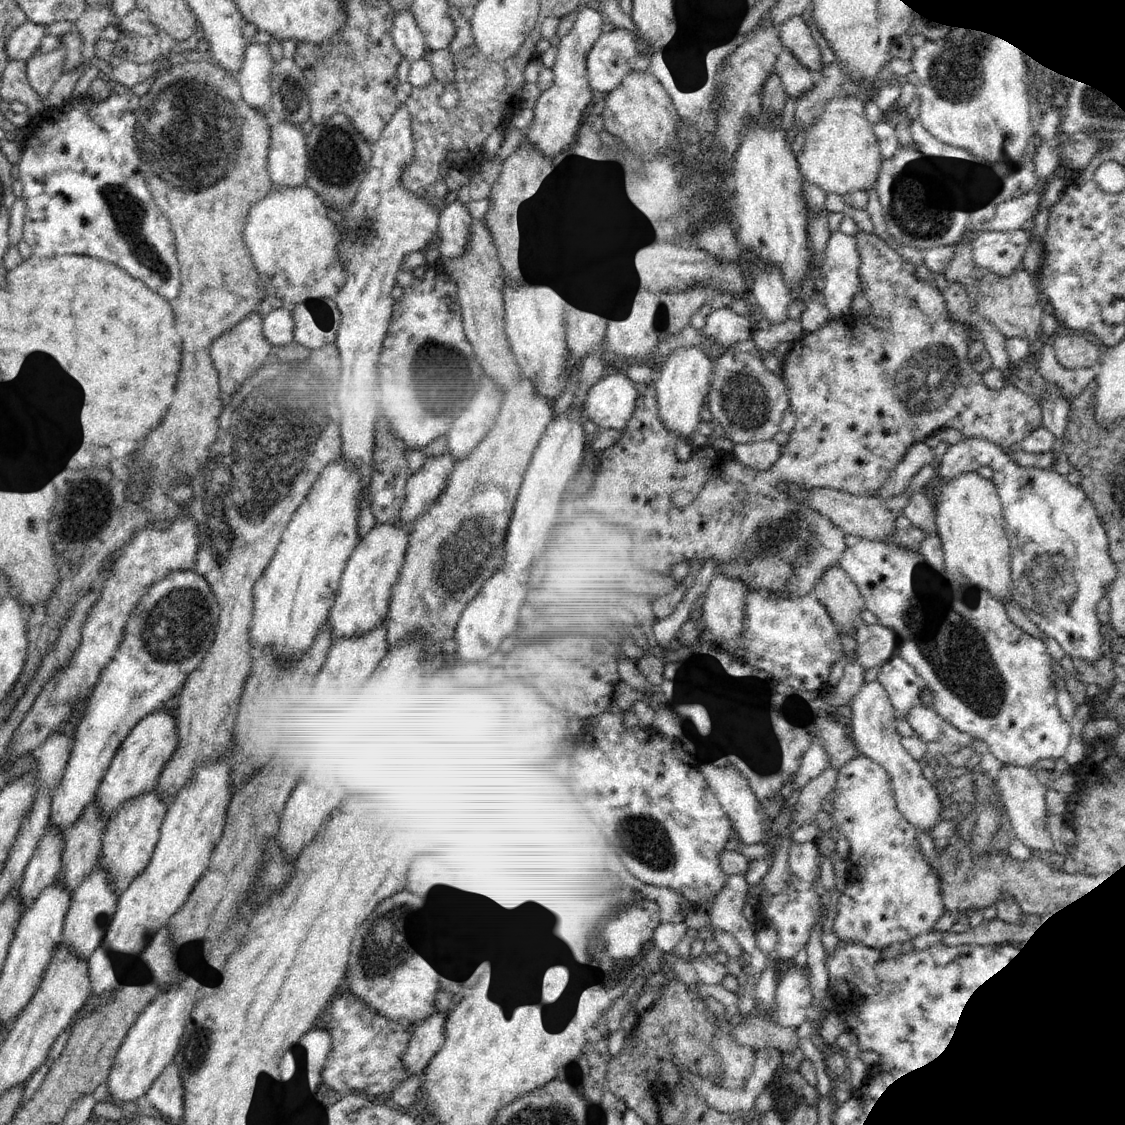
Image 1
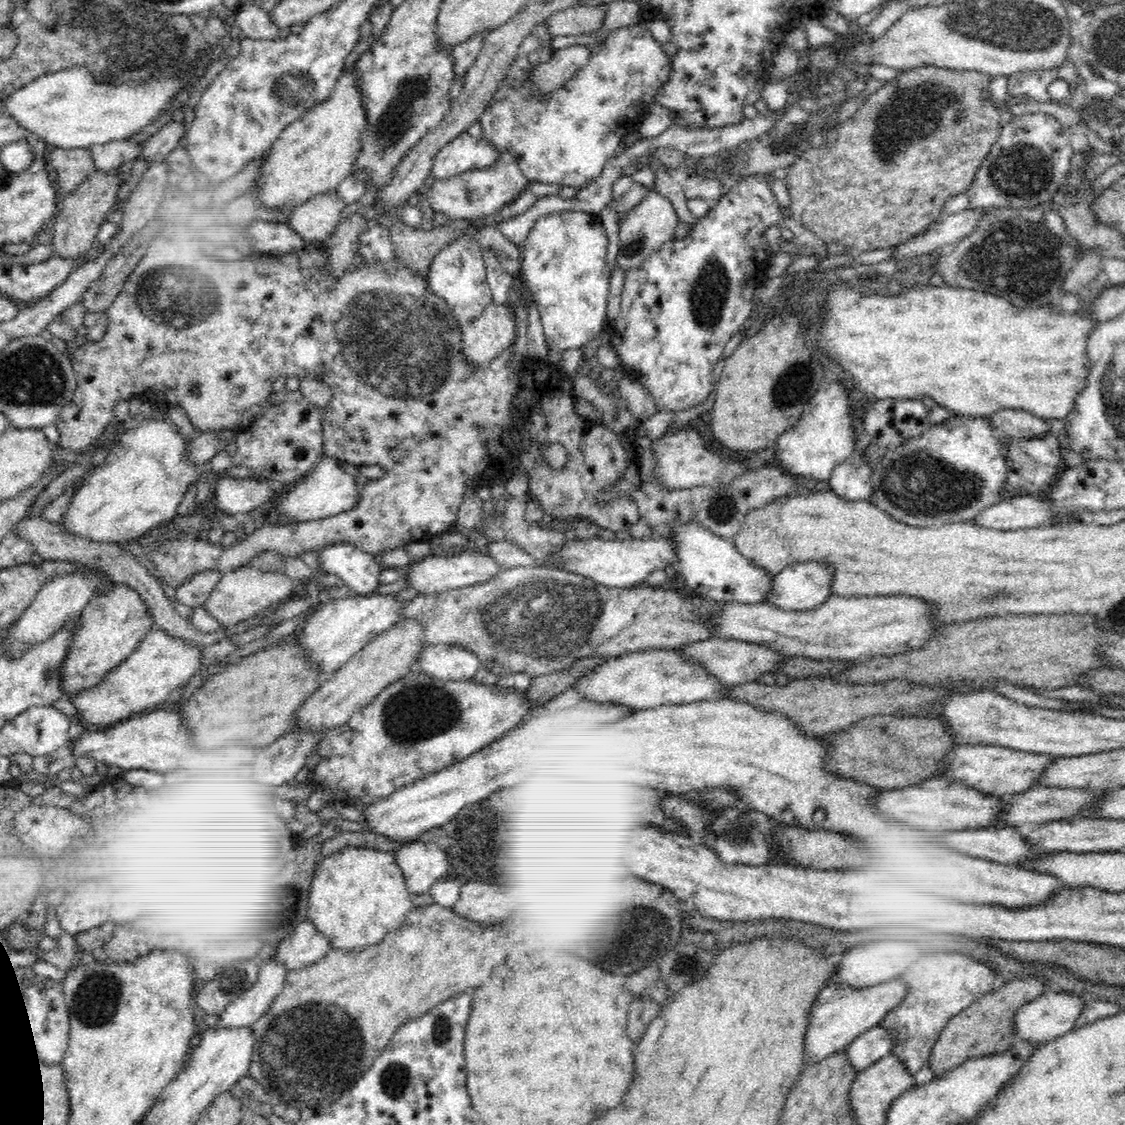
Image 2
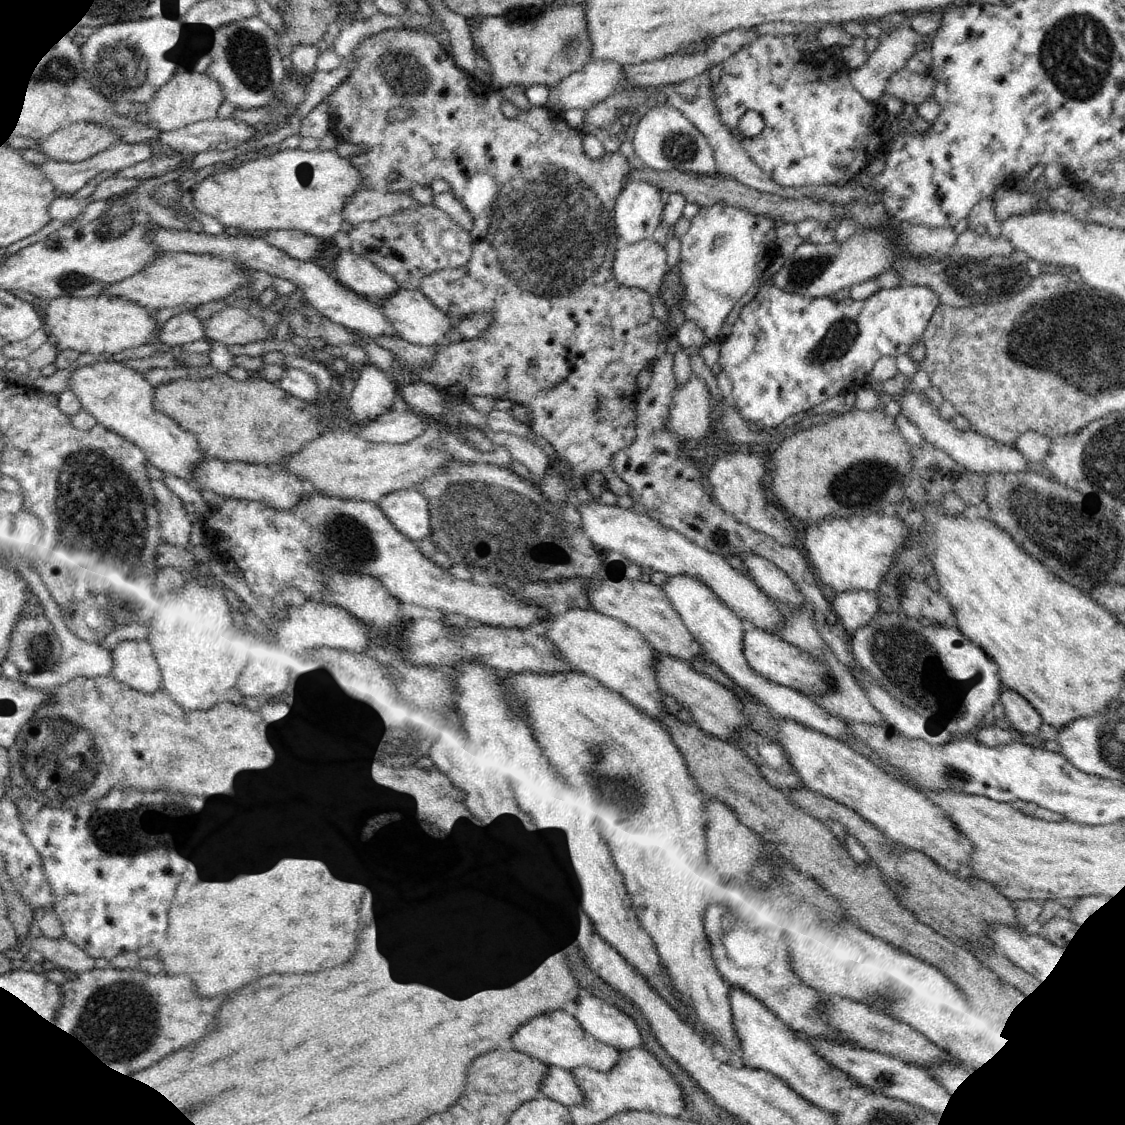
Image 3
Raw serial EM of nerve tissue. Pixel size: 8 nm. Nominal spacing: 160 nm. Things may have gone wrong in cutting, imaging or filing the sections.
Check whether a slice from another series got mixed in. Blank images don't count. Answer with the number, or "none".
none

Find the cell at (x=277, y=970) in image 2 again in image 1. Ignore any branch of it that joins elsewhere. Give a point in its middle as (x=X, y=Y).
(x=253, y=79)

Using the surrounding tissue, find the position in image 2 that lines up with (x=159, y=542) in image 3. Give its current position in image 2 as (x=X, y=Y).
(x=300, y=826)

